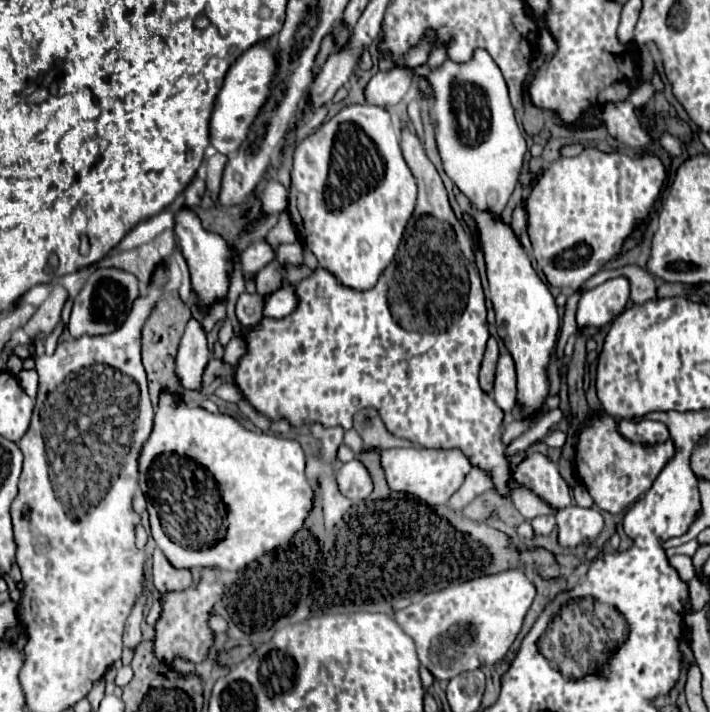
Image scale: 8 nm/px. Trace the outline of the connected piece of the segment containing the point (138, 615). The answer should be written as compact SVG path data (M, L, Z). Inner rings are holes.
M145 588L143 590L143 596L135 602L135 606L133 606L133 612L131 612L131 616L129 616L129 620L127 620L127 626L125 626L125 632L123 632L123 646L127 646L127 648L135 648L139 642L141 642L141 622L143 622L143 608L145 608L145 604L147 604L147 596L149 596L149 588Z

